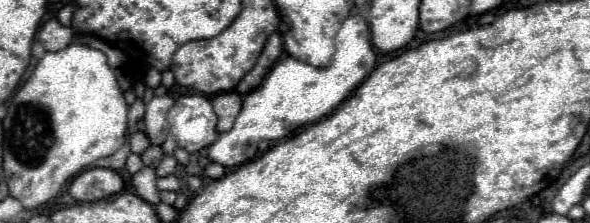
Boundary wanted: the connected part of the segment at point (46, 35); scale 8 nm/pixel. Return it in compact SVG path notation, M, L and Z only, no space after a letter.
M49 19L37 33L37 41L45 47L45 51L61 51L77 39L77 31L73 27L61 25L57 19Z

